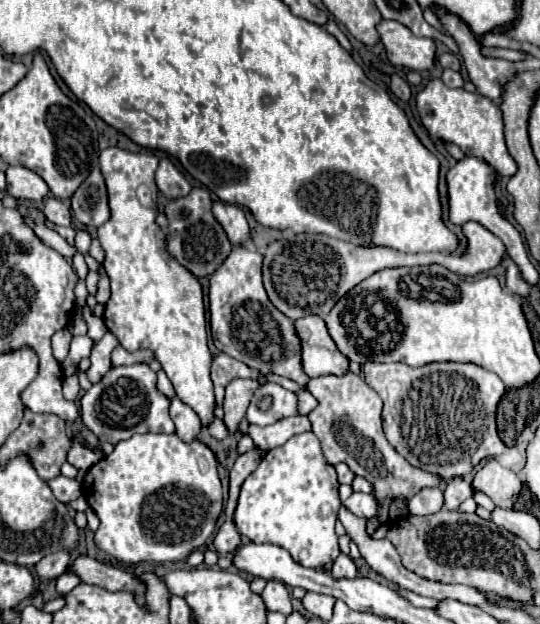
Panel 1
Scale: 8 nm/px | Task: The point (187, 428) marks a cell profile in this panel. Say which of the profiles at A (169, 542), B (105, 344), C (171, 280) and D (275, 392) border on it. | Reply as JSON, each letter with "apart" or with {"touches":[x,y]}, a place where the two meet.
{"A":{"touches":[184,439]},"B":"apart","C":{"touches":[190,408]},"D":"apart"}

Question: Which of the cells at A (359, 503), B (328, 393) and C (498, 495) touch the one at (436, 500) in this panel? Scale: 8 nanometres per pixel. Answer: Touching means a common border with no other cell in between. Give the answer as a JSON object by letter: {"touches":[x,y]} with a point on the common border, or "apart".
{"A":"apart","B":{"touches":[424,488]},"C":"apart"}

